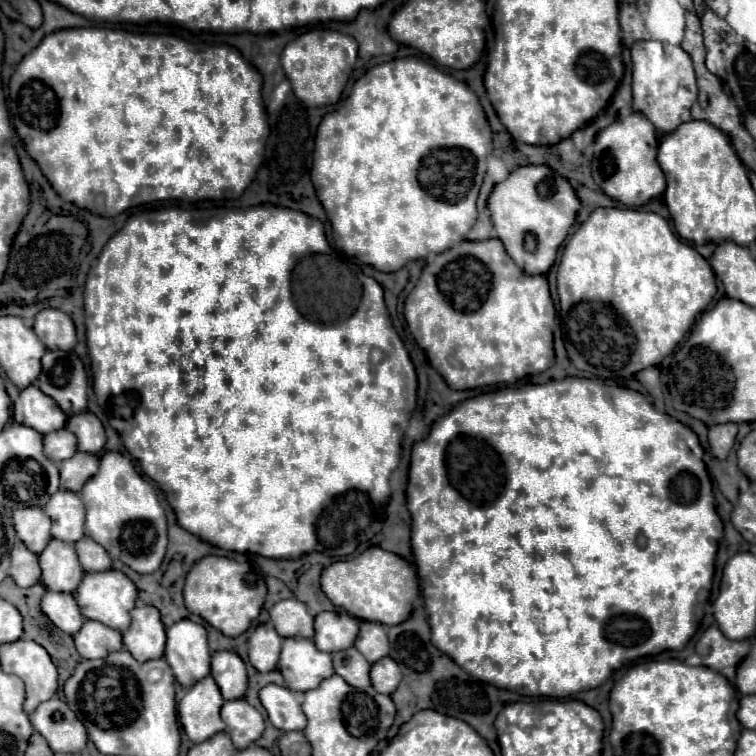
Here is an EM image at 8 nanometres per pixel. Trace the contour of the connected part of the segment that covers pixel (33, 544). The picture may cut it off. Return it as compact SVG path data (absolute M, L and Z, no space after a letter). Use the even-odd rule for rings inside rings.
M18 508L12 514L16 536L30 548L30 552L40 554L50 542L50 518L42 508Z

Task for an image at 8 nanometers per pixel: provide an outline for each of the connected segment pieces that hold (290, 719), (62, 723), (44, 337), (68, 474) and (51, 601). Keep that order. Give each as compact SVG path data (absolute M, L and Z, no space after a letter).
M268 684L258 692L262 706L268 712L268 720L282 732L304 730L306 716L292 690L278 684Z
M60 698L40 704L30 714L30 722L46 738L52 752L82 752L86 748L88 736L84 724Z
M44 308L34 318L34 332L48 350L72 350L76 346L74 322L68 314L56 308Z
M76 452L70 460L60 464L60 488L80 492L82 484L98 472L98 456Z
M46 590L40 606L42 606L42 612L52 620L52 624L66 634L78 632L78 628L84 624L84 618L72 594Z

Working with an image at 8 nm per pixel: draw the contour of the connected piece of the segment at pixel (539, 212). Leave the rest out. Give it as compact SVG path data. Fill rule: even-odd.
M522 166L512 170L504 182L494 186L488 210L496 234L516 266L526 274L546 274L576 220L580 200L568 180L554 174L548 166Z

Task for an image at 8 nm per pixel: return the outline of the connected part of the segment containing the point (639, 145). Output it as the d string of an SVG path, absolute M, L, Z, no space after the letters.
M632 112L598 132L594 142L592 178L612 200L628 206L642 206L652 198L658 198L666 188L662 168L656 160L656 150L658 136L654 124L650 124L650 120L640 112Z

